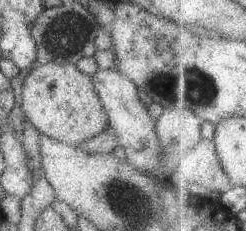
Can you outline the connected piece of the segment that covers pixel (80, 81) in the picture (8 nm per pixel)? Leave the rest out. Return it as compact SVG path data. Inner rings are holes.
M48 62L34 66L21 84L20 108L24 118L39 134L44 134L49 140L77 147L108 128L107 116L90 76L78 71L75 65Z

